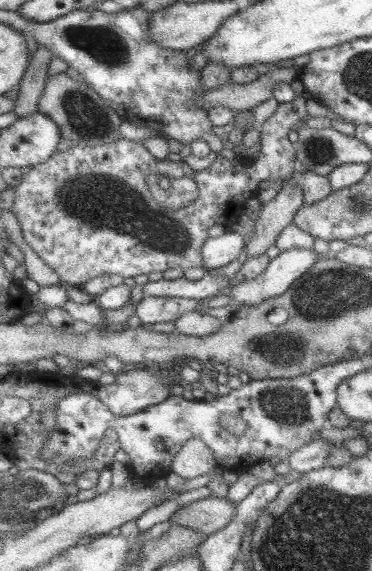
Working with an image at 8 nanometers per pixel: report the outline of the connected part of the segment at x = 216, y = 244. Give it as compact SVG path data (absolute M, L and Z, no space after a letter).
M224 232L203 242L200 259L206 270L228 265L245 249L245 239L237 232Z

